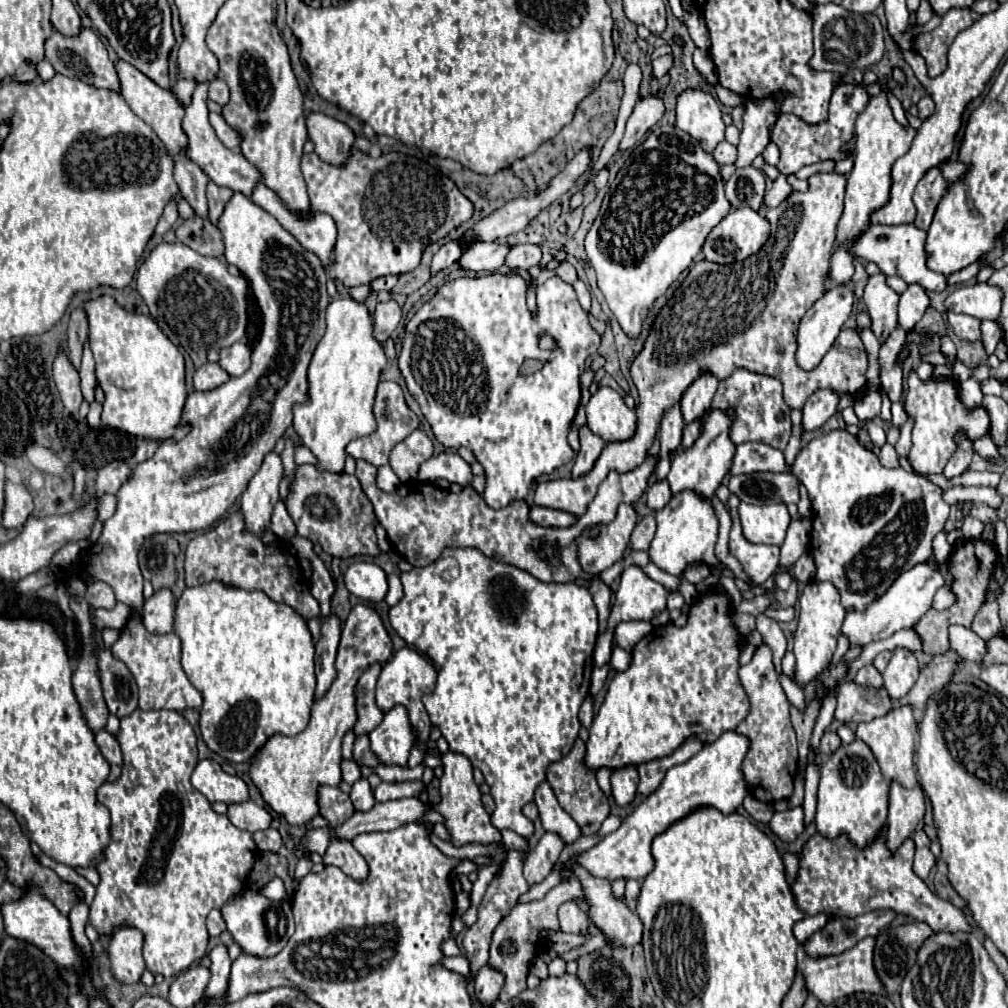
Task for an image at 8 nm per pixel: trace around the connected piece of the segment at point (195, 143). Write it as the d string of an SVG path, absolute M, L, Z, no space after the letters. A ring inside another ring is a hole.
M203 81L197 85L195 93L193 93L193 101L191 105L185 109L185 119L183 119L183 131L187 135L187 147L185 147L185 155L187 159L191 159L193 163L197 163L203 173L213 179L217 185L221 187L229 187L233 191L241 191L245 195L251 195L255 183L261 179L261 173L257 167L253 167L249 161L245 161L245 157L239 151L231 151L227 149L215 135L207 115L207 91L209 91L209 81Z

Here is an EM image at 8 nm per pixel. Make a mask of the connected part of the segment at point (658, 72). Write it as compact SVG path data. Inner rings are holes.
M663 55L653 61L653 75L663 77L673 67L673 55Z

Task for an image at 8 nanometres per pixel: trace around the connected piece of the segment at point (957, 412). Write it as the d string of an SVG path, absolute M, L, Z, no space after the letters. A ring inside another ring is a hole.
M911 373L907 379L905 411L915 417L913 425L913 445L909 451L909 463L917 473L941 473L949 457L953 455L955 441L953 435L957 429L965 429L971 439L977 439L989 431L989 415L983 407L967 411L959 397L953 381L935 381L923 383L917 373Z

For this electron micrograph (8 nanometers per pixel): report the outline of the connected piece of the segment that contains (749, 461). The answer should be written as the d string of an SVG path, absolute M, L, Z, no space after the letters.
M741 443L737 447L731 475L741 473L757 473L757 471L771 471L771 473L783 473L787 469L783 451L773 449L765 443Z

